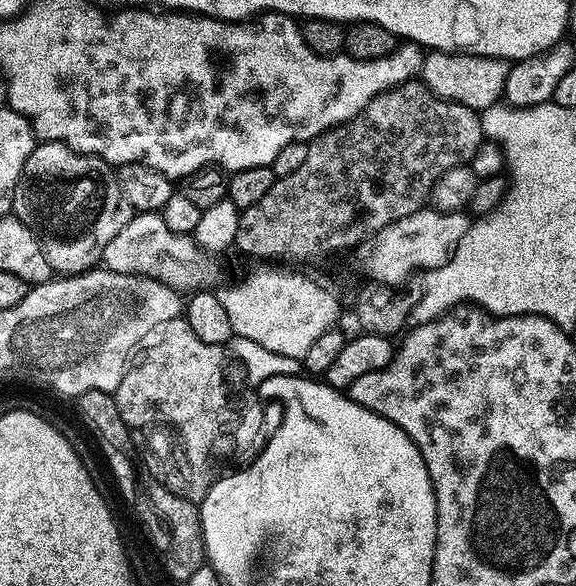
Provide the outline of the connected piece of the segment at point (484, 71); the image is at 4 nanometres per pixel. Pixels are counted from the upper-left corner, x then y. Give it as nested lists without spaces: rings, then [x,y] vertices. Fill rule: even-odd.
[[[430,50],[423,61],[419,79],[439,97],[462,103],[480,113],[502,102],[509,68],[510,64],[504,59],[492,59],[486,55],[470,55],[456,51]]]

